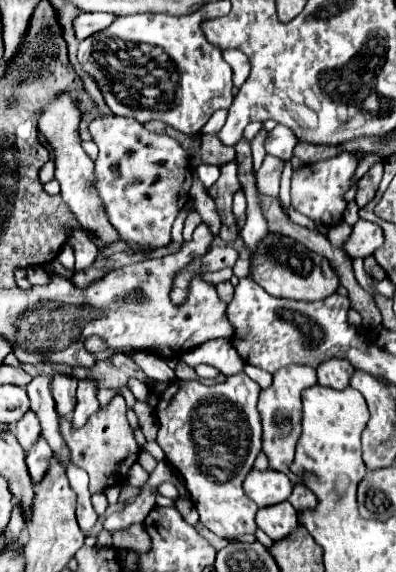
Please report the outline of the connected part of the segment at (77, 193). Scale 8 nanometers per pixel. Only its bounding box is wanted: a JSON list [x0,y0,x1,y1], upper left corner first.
[38,93,118,245]

